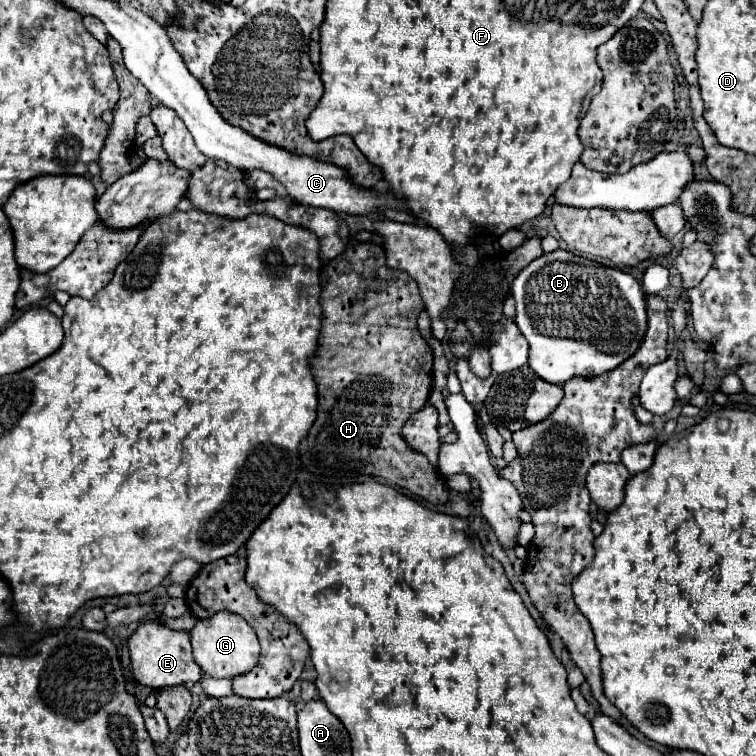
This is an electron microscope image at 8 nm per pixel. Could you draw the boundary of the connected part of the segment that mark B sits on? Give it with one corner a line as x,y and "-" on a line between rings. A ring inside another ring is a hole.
557,249
531,261
513,279
511,295
517,307
515,323
531,347
529,367
541,379
555,385
563,385
577,375
595,377
615,369
637,351
647,329
645,293
639,281
629,273
605,267
597,261
581,261
581,257
571,251

